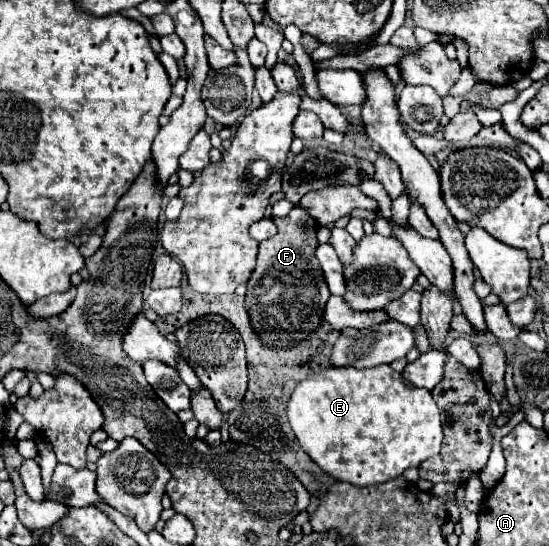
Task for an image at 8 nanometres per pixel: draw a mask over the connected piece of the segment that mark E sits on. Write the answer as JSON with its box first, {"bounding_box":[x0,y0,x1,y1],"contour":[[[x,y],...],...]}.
{"bounding_box":[286,365,442,487],"contour":[[[390,365],[370,369],[328,367],[326,371],[308,375],[292,391],[286,415],[298,443],[310,459],[330,477],[354,487],[370,487],[400,477],[404,469],[418,467],[422,461],[438,455],[442,445],[440,411],[430,391],[414,387]]]}

